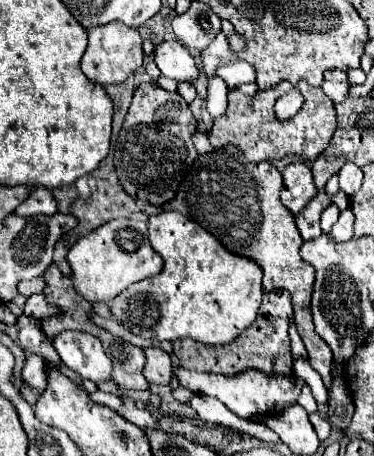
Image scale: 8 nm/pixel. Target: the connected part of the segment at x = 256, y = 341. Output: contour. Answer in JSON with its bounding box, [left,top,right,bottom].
[173,291,293,375]

